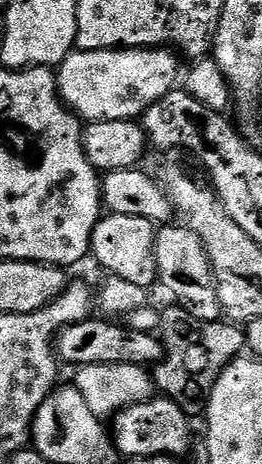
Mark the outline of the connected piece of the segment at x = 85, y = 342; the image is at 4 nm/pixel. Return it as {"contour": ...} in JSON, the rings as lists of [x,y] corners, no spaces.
{"contour":[[[92,316],[84,322],[67,326],[60,332],[57,339],[57,354],[64,363],[72,362],[72,367],[87,365],[139,365],[146,368],[154,367],[162,362],[164,356],[163,339],[158,333],[137,331],[127,324],[118,326],[118,321],[104,320]]]}

